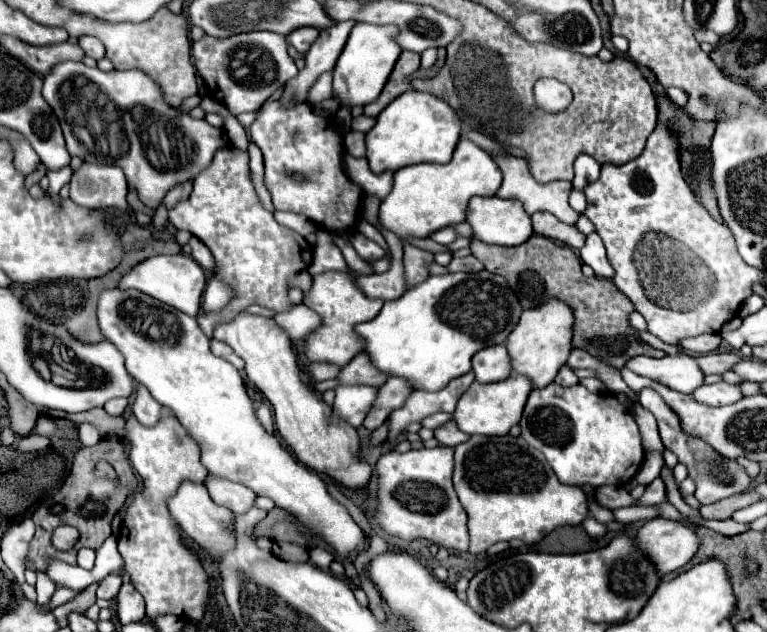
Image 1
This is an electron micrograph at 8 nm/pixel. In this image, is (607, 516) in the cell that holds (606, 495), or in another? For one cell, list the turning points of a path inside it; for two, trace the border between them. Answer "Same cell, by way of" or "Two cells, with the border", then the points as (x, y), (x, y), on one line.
Two cells, with the border (593, 495), (595, 501), (600, 506), (603, 506), (604, 508), (609, 508), (613, 511)

